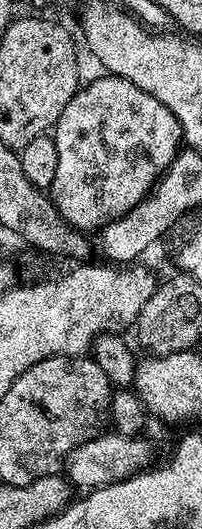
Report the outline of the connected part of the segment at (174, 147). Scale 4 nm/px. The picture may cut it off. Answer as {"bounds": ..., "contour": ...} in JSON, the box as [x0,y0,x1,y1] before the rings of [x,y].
{"bounds":[48,74,183,232],"contour":[[[114,74],[101,77],[87,86],[85,83],[72,100],[68,100],[64,112],[60,112],[58,123],[52,128],[57,167],[48,195],[67,222],[83,232],[101,228],[136,208],[136,204],[140,204],[154,189],[172,165],[183,145],[182,126],[169,108],[156,100],[156,96],[148,96],[148,92],[144,92],[144,88],[136,88],[132,80],[124,80]]]}

